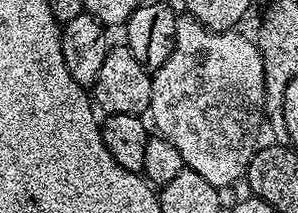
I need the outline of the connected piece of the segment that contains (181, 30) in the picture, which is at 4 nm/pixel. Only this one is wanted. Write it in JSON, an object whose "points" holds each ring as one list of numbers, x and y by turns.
{"points":[[182,16,175,31,175,47,167,63,155,70,152,78,151,103,147,110,148,116,153,116,152,128,175,143,179,155,183,155,185,168,203,175,207,183,218,187,240,182,258,148,257,136,261,127,263,131,265,121,264,63,256,40,252,36,244,37,241,31,216,33,200,25,194,17]]}

